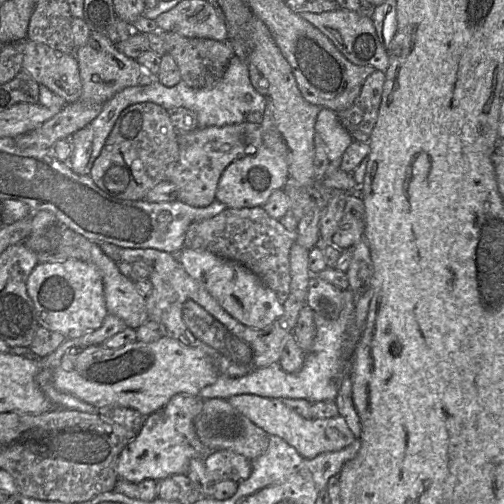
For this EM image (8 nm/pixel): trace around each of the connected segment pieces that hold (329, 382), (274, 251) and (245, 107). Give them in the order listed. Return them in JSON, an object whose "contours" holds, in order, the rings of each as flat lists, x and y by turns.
{"contours":[[[350,289,343,290,343,308,335,320,328,320,315,313,316,335,313,345,305,355,302,368,295,373,284,371,279,363,259,368,241,377,219,374,216,382,200,390,202,399,227,399,234,395,254,394,266,398,305,399,310,403,336,399,342,381,350,376,351,363,356,347,352,346,348,325,354,315,354,297]],[[262,207,227,208,210,219,191,223,186,231,184,247,209,251,219,257,241,263,257,275,284,303,290,294,289,254,296,240,296,231,288,231]],[[236,56,230,60,223,79,212,88,194,89,182,80,173,87,163,86,158,81,146,86,127,87,105,102,101,112,89,125,93,131,93,140,85,175,89,175,90,169,101,153,119,114,130,105,144,102,152,102,166,110,174,107,185,107,196,114,198,128,239,124,246,121,249,113,263,114,266,109,265,97,251,83,248,64]]]}

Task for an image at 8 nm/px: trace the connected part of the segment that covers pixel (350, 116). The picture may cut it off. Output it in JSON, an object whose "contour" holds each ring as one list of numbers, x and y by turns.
{"contour":[[374,71,366,78,352,106,337,112,354,141,368,142,377,121,384,82,385,72]]}

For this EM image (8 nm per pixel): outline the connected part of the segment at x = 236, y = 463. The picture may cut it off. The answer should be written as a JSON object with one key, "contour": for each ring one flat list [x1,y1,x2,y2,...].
{"contour":[[231,450,211,451,203,458,203,462,212,484,222,480,239,483,252,472,252,461]]}

